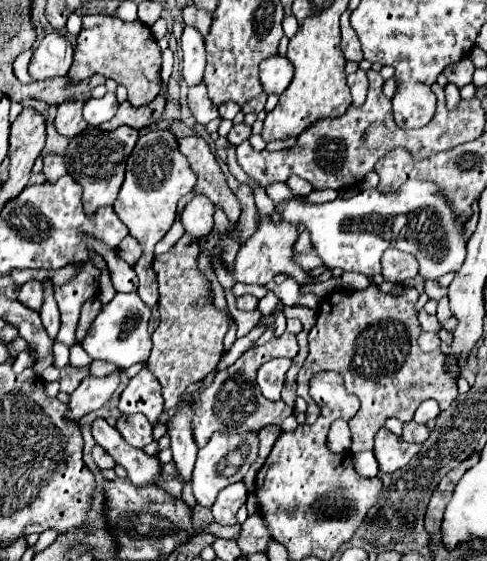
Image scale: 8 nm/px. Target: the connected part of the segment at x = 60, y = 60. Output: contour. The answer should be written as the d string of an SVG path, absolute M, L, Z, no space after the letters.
M49 33L33 53L29 73L37 81L49 77L61 77L67 75L71 63L73 63L71 43L59 33Z

